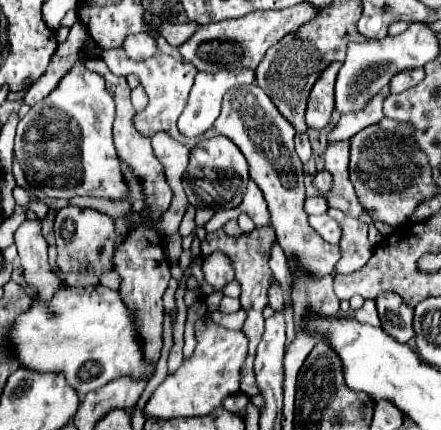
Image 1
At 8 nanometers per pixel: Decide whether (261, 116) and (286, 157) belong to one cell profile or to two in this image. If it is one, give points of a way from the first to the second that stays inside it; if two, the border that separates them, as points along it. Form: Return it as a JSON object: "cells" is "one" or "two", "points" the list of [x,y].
{"cells":"one","points":[[275,154],[280,161]]}

